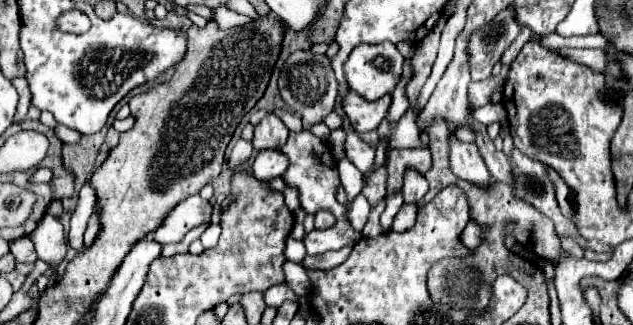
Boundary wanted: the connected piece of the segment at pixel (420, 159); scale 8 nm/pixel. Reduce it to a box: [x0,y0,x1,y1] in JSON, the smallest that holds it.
[386,148,432,194]

